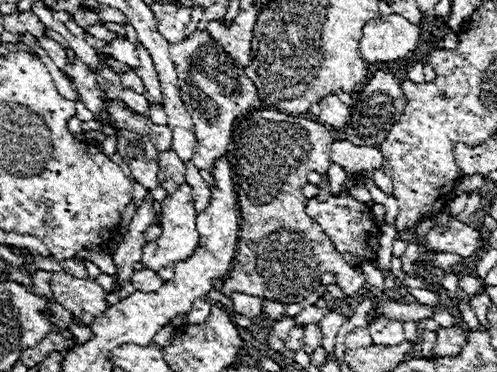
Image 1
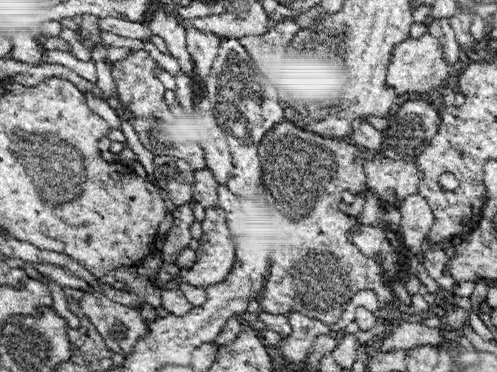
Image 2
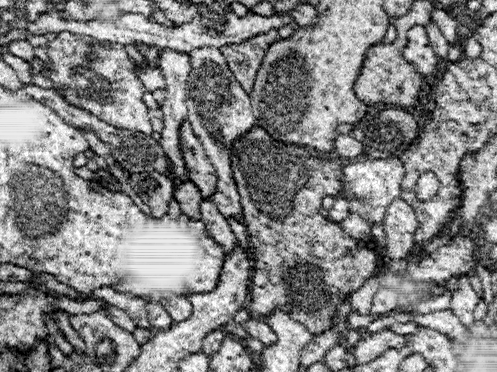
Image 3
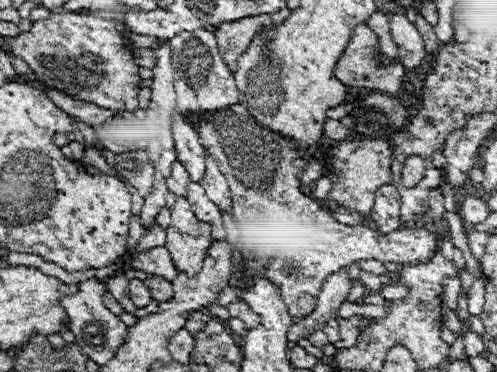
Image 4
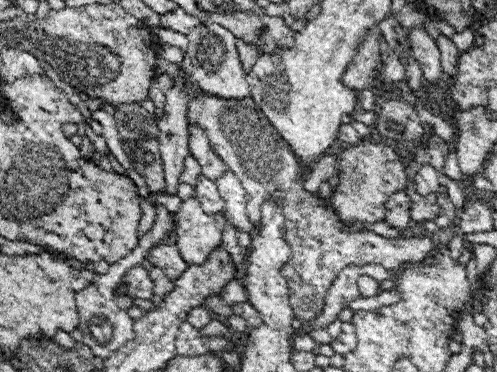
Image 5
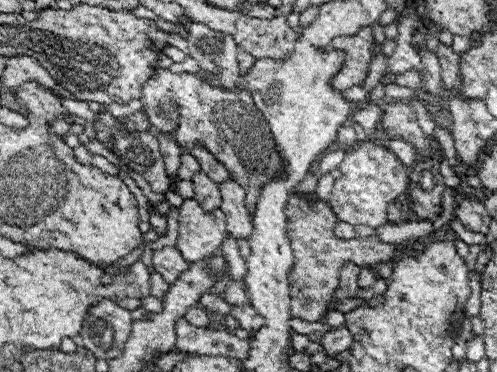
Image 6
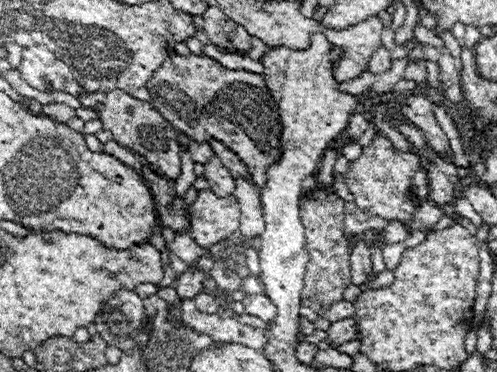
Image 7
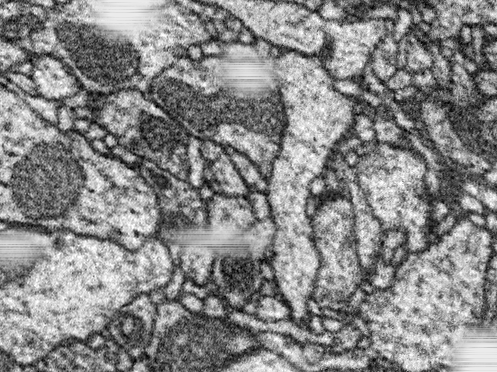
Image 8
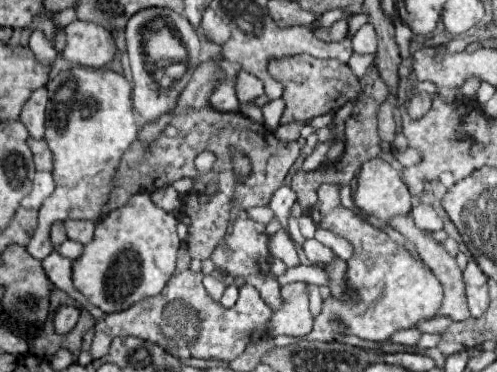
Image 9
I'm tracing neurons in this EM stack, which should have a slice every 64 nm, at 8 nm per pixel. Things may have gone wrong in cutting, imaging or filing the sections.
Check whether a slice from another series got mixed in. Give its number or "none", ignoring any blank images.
9

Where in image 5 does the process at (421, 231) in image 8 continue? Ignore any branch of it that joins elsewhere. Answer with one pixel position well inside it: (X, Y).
(370, 174)

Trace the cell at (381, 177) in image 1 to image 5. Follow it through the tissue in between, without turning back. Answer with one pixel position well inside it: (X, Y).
(398, 209)

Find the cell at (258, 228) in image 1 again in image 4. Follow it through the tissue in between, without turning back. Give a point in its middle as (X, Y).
(264, 169)

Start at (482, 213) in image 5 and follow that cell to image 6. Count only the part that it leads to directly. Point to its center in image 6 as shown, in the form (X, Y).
(475, 218)

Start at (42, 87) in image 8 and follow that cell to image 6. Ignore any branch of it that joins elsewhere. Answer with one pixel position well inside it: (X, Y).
(18, 70)

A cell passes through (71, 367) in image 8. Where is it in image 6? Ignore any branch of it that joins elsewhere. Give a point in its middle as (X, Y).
(41, 367)

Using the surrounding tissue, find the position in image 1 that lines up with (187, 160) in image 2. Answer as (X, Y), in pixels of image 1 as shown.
(153, 140)

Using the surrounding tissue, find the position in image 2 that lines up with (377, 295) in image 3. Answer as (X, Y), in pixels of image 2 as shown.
(391, 291)

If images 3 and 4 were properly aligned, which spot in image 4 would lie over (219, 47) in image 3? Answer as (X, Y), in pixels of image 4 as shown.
(206, 27)

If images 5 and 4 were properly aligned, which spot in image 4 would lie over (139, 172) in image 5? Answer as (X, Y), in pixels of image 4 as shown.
(127, 179)

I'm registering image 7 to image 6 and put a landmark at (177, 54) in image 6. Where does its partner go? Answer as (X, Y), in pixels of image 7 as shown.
(192, 41)

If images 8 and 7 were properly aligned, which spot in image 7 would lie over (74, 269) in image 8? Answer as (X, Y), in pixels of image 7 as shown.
(63, 267)

